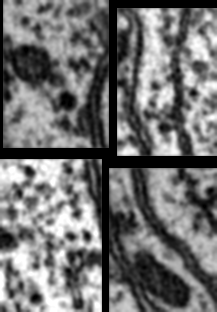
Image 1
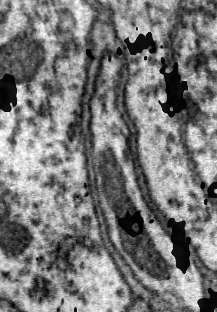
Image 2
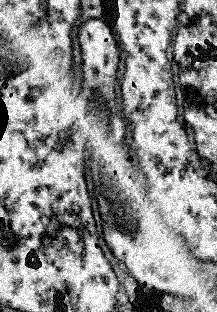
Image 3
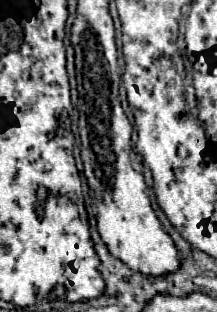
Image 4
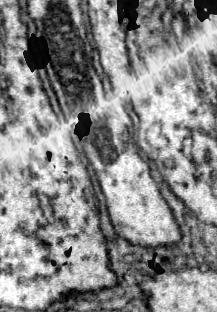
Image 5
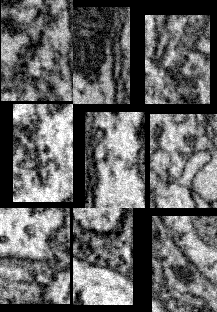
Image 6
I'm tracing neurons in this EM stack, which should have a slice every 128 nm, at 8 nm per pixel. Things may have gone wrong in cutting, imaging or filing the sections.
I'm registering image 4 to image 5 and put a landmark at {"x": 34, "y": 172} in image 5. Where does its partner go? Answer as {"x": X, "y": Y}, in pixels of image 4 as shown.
{"x": 27, "y": 162}

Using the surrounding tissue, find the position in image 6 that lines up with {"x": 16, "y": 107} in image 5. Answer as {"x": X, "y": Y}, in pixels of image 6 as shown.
{"x": 42, "y": 76}

